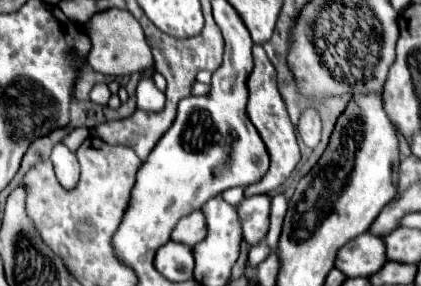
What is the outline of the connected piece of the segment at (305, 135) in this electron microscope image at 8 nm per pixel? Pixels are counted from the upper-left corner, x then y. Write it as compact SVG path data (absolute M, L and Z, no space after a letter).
M309 106L309 108L305 108L305 110L301 112L297 130L299 130L303 142L305 142L311 150L319 144L319 140L321 140L321 118L319 118L317 108Z

